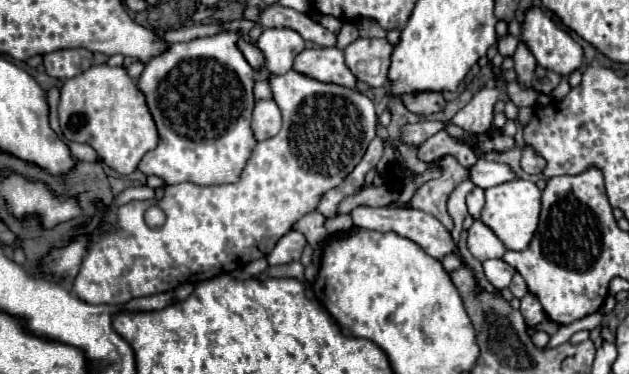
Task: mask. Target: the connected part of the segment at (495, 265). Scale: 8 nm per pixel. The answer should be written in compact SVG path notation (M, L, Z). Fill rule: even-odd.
M486 260L482 266L484 266L484 274L486 274L488 282L496 290L510 286L510 280L514 276L514 268L510 268L504 260Z

